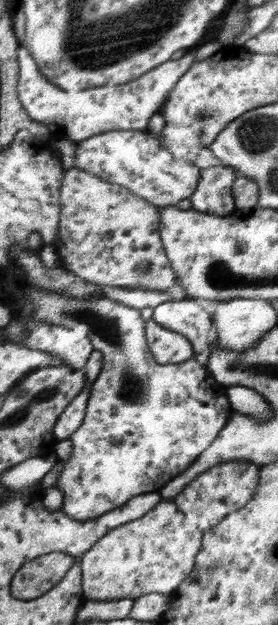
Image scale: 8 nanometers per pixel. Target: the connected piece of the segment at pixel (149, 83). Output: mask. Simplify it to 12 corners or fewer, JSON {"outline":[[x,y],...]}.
{"outline":[[22,46],[19,99],[51,138],[146,129],[197,48],[122,85],[77,92]]}

